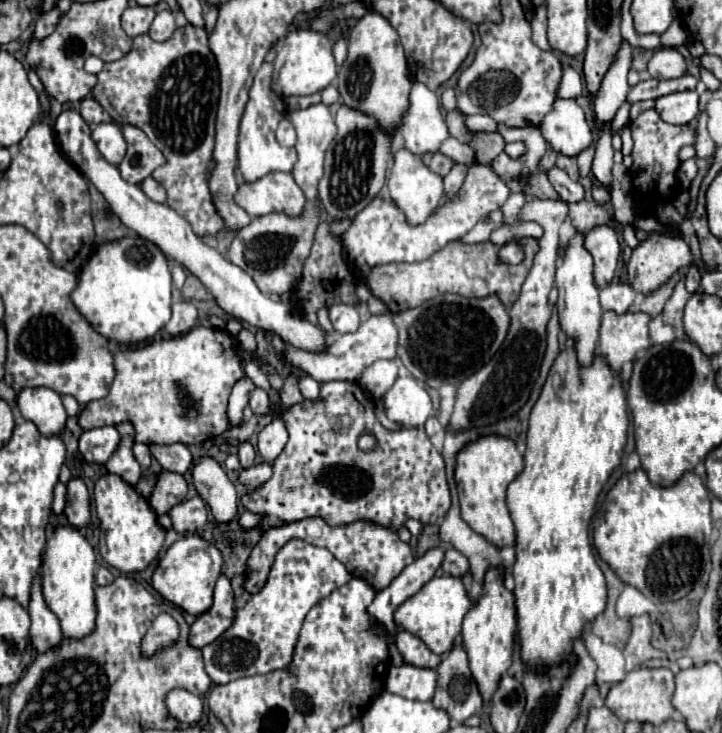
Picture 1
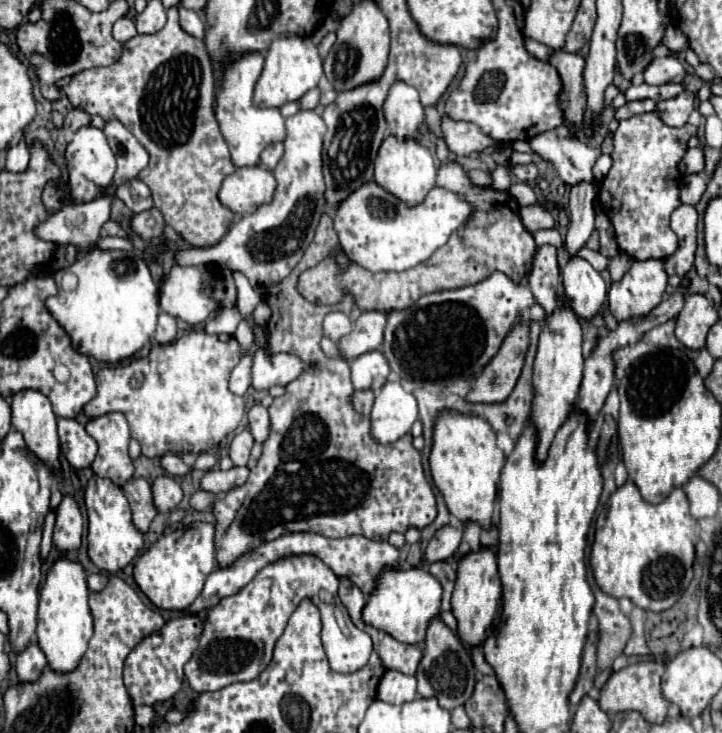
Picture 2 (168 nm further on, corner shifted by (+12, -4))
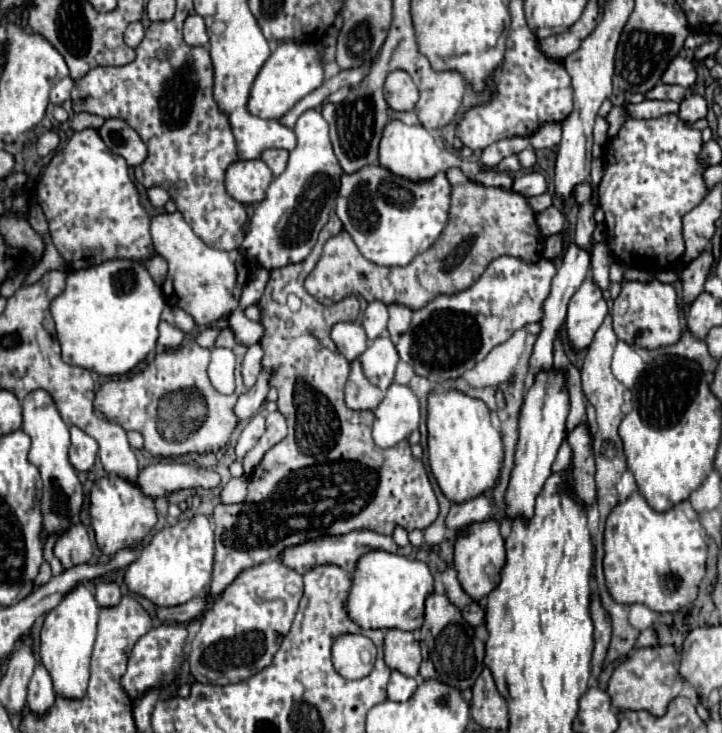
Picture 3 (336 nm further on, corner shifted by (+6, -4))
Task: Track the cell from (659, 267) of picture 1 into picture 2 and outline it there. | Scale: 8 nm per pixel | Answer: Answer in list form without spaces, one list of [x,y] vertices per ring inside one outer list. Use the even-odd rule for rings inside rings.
[[[664,258],[634,260],[622,280],[612,282],[608,290],[608,308],[616,320],[648,314],[660,304],[668,286]]]

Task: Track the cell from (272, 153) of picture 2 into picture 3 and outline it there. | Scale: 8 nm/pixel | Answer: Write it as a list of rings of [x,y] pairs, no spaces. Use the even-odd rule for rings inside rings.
[[[270,150],[270,152],[264,152],[262,154],[262,160],[268,164],[268,168],[272,170],[274,178],[280,176],[286,168],[286,162],[288,162],[288,152],[286,150]]]

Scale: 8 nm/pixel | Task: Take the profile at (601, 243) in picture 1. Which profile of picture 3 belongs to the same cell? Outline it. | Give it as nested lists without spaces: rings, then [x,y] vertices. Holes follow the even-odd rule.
[[[586,278],[578,292],[570,298],[564,324],[566,340],[574,348],[574,352],[590,346],[594,332],[600,328],[606,314],[608,306],[602,298],[602,290],[590,278]]]

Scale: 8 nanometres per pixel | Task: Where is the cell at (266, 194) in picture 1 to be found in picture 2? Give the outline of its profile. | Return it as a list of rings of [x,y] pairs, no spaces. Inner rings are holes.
[[[238,168],[232,176],[228,176],[220,188],[220,202],[230,208],[234,214],[252,214],[258,206],[268,204],[276,192],[276,178],[266,168]]]

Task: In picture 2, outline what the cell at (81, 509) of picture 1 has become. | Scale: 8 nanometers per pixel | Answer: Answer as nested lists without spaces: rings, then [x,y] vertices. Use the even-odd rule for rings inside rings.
[[[64,496],[56,508],[56,526],[54,526],[54,544],[60,552],[78,550],[82,540],[82,514],[78,502],[72,496]]]

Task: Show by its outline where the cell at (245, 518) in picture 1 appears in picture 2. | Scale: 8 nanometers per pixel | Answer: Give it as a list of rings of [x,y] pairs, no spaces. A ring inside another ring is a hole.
[[[196,522],[180,536],[164,534],[160,536],[136,562],[134,580],[148,600],[162,610],[188,610],[190,604],[200,596],[208,574],[214,570],[216,550],[214,550],[214,524]]]

